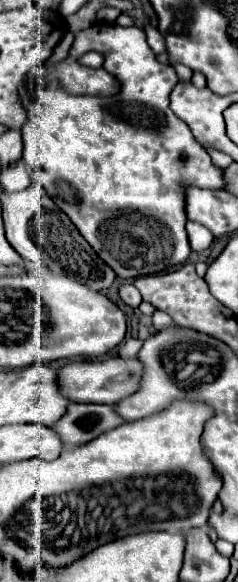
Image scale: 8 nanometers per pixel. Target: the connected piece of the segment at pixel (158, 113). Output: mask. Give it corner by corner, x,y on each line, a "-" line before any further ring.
102,23
94,35
92,47
104,55
104,69
120,81
120,93
114,97
74,97
64,93
56,79
38,75
34,99
26,99
24,103
28,115
28,121
22,127
22,137
26,139
24,161
46,193
72,219
80,235
118,277
134,279
154,275
168,267
182,265
190,255
190,243
184,229
184,187
198,185
202,189
222,189
222,171
196,143
188,125
172,113
168,95
178,83
176,71
170,65
158,63
142,29

